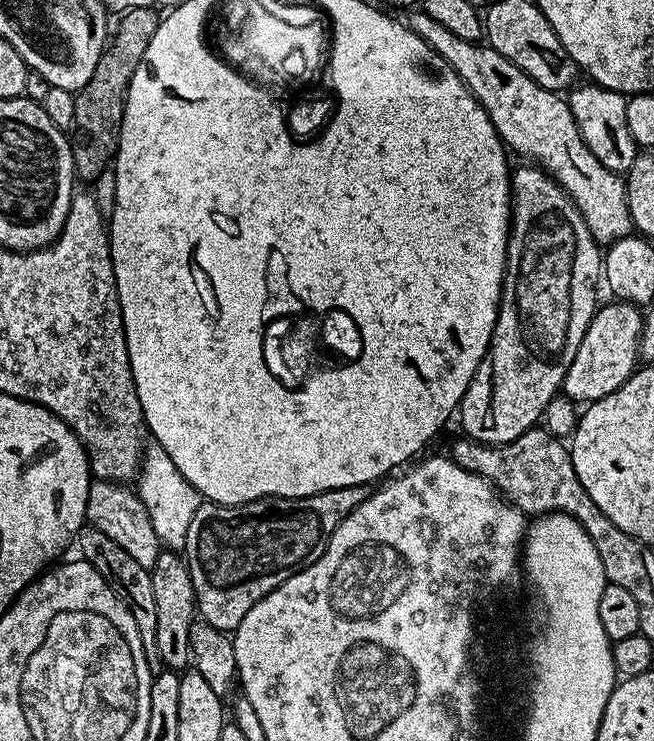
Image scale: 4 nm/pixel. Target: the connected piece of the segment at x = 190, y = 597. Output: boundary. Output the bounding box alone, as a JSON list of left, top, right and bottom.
[151,550,198,670]

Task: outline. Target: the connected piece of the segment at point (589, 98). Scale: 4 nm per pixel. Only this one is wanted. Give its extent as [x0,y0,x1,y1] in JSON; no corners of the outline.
[566,82,638,174]

